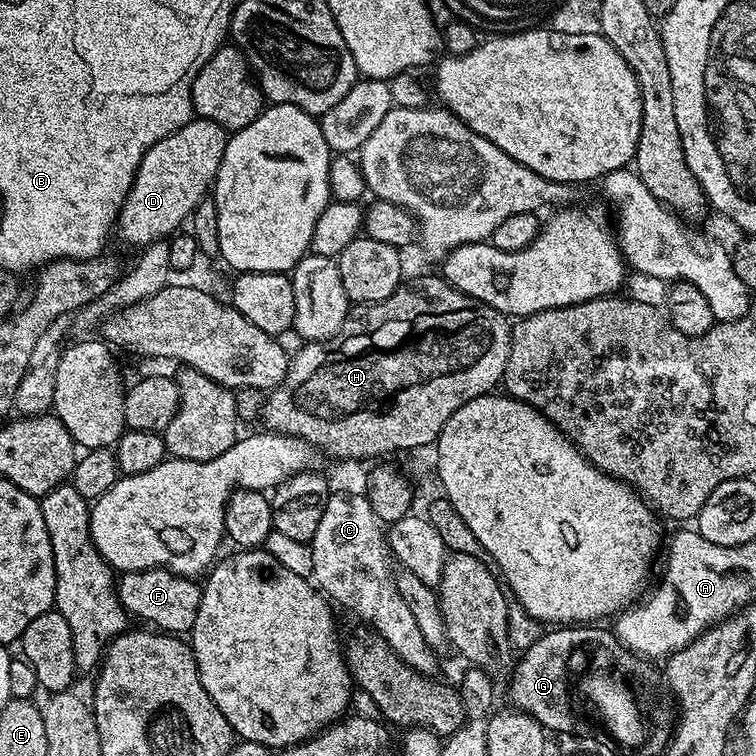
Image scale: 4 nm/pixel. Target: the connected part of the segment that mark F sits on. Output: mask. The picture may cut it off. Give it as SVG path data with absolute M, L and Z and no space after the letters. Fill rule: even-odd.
M147 568L145 572L125 572L119 577L120 600L133 617L141 616L145 625L169 634L188 634L198 618L201 585L195 579L178 576L169 568Z

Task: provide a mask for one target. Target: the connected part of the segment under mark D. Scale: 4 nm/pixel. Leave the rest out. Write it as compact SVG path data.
M193 118L186 126L174 130L174 134L154 142L154 146L146 150L134 174L130 194L126 194L126 202L116 218L114 232L120 235L121 242L143 250L150 244L168 240L215 185L228 137L229 133L220 124Z

